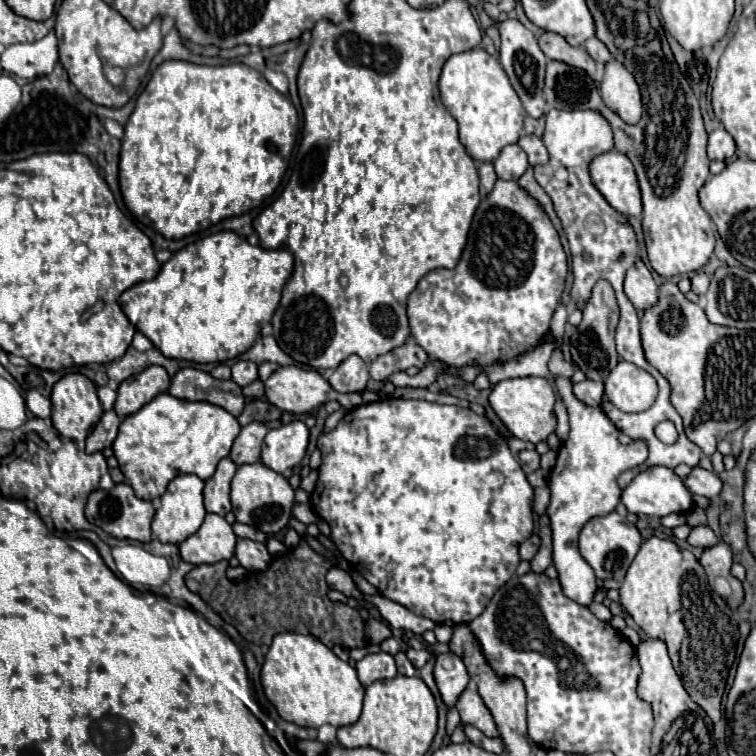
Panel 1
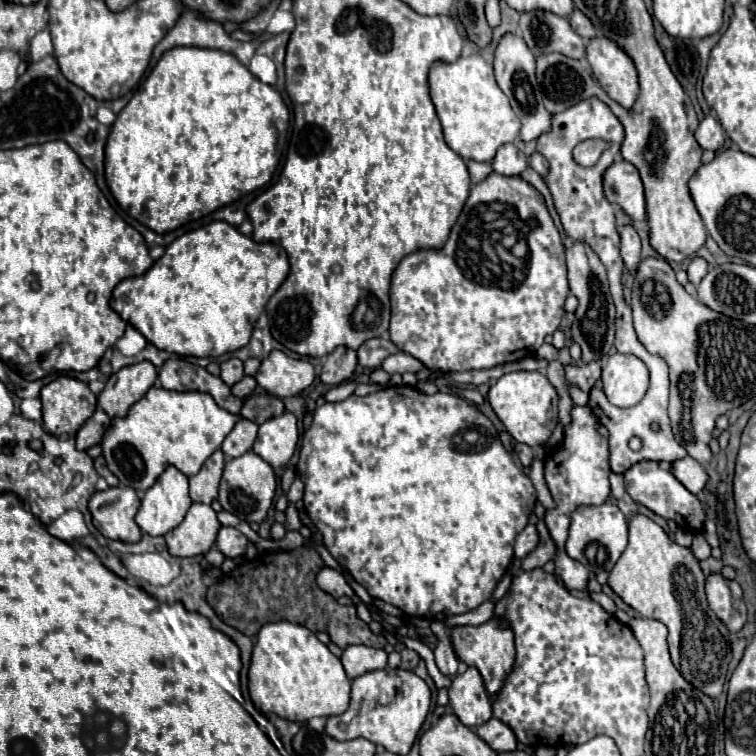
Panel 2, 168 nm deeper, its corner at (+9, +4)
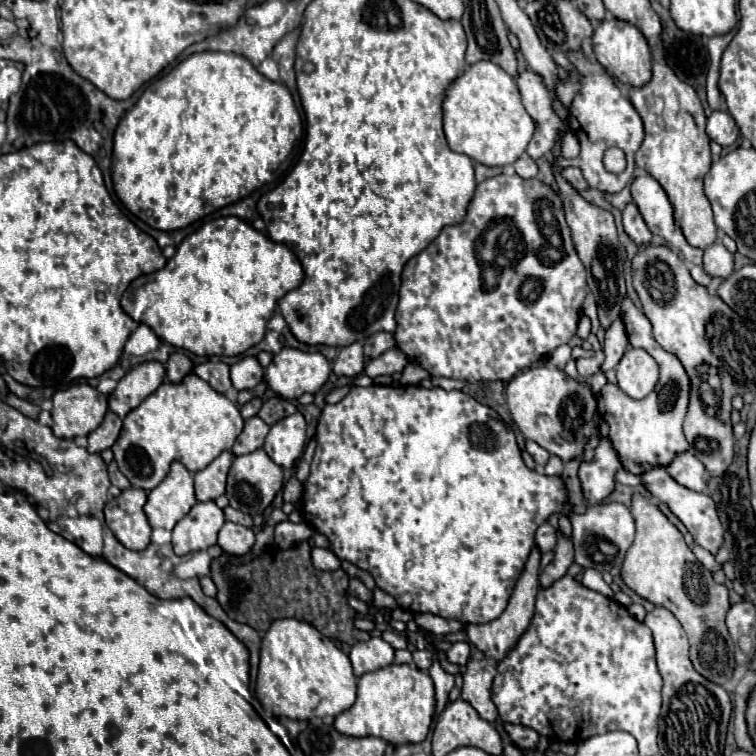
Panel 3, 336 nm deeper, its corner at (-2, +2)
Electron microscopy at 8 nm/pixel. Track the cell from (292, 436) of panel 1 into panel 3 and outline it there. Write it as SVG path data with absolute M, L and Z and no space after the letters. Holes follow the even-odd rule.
M295 412L271 426L263 450L267 450L279 466L291 468L305 448L305 438L305 418L301 412Z

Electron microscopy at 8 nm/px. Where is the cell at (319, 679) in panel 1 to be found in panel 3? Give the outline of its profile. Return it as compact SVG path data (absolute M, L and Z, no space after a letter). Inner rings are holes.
M283 618L275 620L261 640L261 662L259 662L255 694L263 704L263 708L271 710L275 716L287 716L293 720L309 720L315 716L323 718L327 714L337 716L353 706L357 696L357 678L353 674L349 656L343 650L339 650L327 636L323 636L307 622L299 622L295 618Z

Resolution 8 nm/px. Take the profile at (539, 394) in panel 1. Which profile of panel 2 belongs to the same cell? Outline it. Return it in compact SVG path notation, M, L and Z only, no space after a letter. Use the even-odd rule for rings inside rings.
M540 372L504 374L490 388L488 402L516 442L522 442L522 444L536 448L538 444L544 444L548 440L548 436L554 428L554 422L556 422L558 394L544 374L540 374Z

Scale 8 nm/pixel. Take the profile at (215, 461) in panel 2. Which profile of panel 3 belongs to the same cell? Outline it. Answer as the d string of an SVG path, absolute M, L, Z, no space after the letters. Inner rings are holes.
M219 454L207 468L195 472L195 498L197 500L215 500L225 494L225 478L231 466L231 454Z

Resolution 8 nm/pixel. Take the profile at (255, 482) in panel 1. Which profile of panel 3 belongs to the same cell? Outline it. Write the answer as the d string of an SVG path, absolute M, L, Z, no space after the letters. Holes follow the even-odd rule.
M263 448L251 452L251 454L243 454L243 456L235 456L229 476L227 476L227 490L225 496L229 498L229 506L235 510L241 510L245 514L263 514L263 510L271 504L277 492L283 486L283 470L281 466L277 466Z

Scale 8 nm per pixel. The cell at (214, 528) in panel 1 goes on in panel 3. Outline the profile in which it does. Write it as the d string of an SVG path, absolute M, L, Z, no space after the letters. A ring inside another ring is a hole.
M195 502L195 506L173 528L173 550L177 556L207 550L217 542L217 532L225 522L223 510L211 502Z

